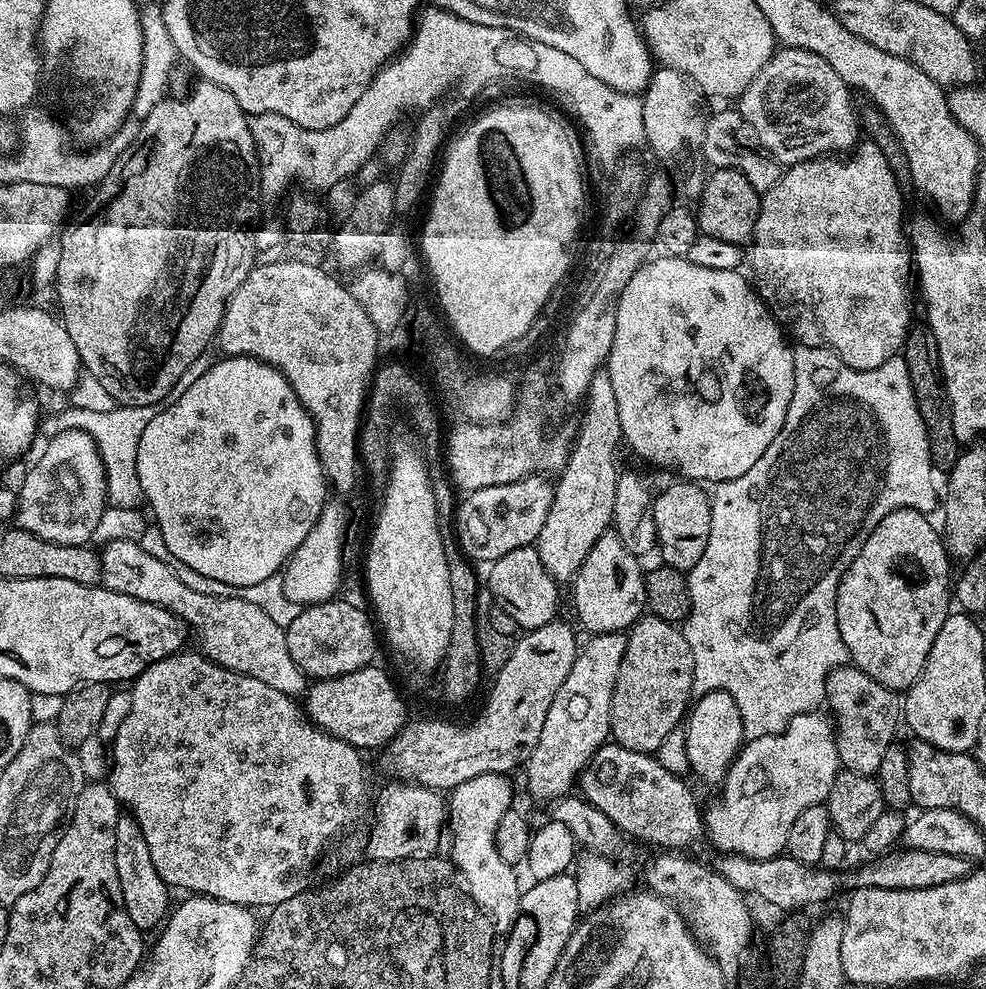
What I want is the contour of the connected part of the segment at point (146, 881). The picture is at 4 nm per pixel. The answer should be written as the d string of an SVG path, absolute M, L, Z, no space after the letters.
M122 812L115 826L114 866L122 889L123 905L126 906L130 920L142 932L147 932L150 928L157 929L169 915L172 894L168 885L154 869L154 862L150 857L150 846L147 845L141 827L130 812Z

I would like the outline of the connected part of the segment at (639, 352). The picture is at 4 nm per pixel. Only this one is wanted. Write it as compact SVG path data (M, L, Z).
M661 255L661 260L649 259L626 282L618 297L618 326L614 326L614 346L610 346L606 371L614 385L614 398L618 398L618 418L620 434L625 445L628 444L648 464L656 468L669 468L677 472L677 477L688 482L719 482L742 478L762 454L778 438L786 422L786 410L794 394L794 348L780 323L760 298L760 293L750 283L747 275L740 270L710 270L707 266L694 266L683 256Z

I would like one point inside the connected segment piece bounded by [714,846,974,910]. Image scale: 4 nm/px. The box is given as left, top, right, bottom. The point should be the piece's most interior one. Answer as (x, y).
(782, 881)

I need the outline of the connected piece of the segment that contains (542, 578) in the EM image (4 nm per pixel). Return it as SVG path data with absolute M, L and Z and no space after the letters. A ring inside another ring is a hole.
M535 546L510 550L510 554L502 554L502 558L491 561L489 568L492 569L488 572L486 587L520 630L546 626L546 622L557 619L556 603L560 600L561 589L546 566L542 566L542 558L538 558Z

